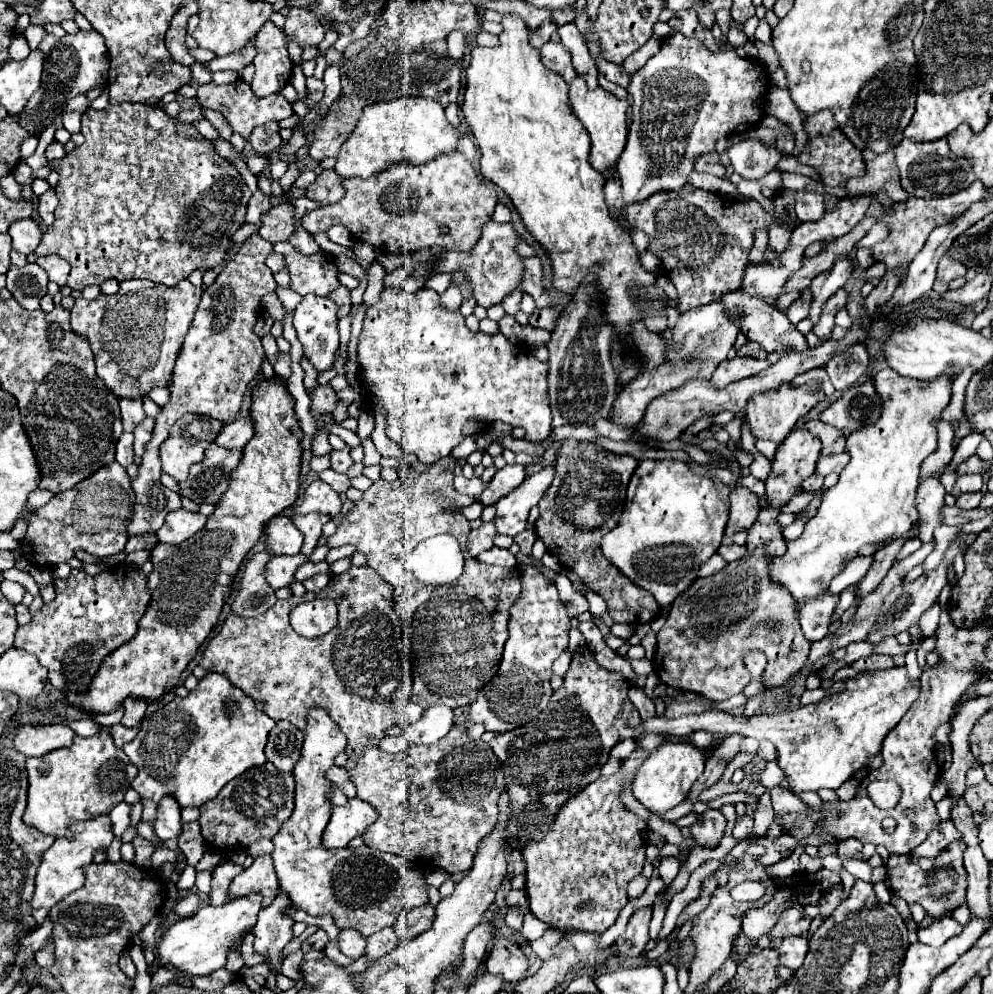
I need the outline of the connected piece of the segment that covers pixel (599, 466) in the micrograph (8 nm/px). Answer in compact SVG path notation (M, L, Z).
M565 439L557 455L557 475L551 483L551 493L539 505L541 517L535 525L537 537L545 543L547 551L575 571L583 583L601 595L607 603L607 611L615 623L649 623L659 617L659 605L649 591L637 587L627 579L599 549L599 543L607 531L611 531L621 517L625 491L629 477L637 467L637 459L629 455L609 453L587 445L587 441Z

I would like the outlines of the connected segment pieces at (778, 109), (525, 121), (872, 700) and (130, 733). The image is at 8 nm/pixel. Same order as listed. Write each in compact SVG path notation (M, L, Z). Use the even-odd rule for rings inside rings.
M773 85L771 91L769 91L769 97L766 98L765 111L793 129L793 133L795 134L795 148L791 156L797 157L805 149L809 137L802 126L801 111L793 107L793 101L787 95L787 89L781 89L781 87Z
M505 13L501 25L503 31L499 33L499 45L473 47L469 67L465 69L467 87L461 109L481 149L481 175L499 185L511 197L527 231L549 251L555 271L553 285L557 289L571 293L587 273L595 273L599 287L607 293L605 317L615 325L619 335L629 331L631 321L643 321L651 331L665 331L667 319L659 311L665 305L659 301L663 291L655 287L655 275L641 267L631 235L615 223L607 211L603 201L605 175L595 171L589 163L591 139L587 131L583 131L579 119L571 115L571 107L567 107L567 83L561 75L549 71L541 63L539 49L529 43L529 29L517 13Z
M893 667L887 671L873 671L873 673L859 673L859 677L853 677L847 681L845 693L833 695L829 699L823 699L813 705L797 707L789 705L779 709L779 715L755 715L755 717L743 717L743 715L731 715L727 711L719 709L709 709L699 715L683 715L677 719L667 719L667 717L651 717L643 721L643 733L663 733L673 739L685 739L693 731L705 729L711 733L741 733L745 737L755 737L755 739L771 739L775 747L779 747L779 767L785 771L785 781L783 787L789 789L791 793L799 795L803 791L819 791L823 787L827 789L839 789L847 779L853 777L853 773L869 763L869 759L877 757L881 753L883 739L887 733L901 721L901 717L907 713L911 703L917 699L919 693L919 681L909 685L907 671L905 667Z
M113 725L113 727L107 727L107 731L109 731L109 735L113 737L115 747L119 747L119 749L137 735L137 729L129 729L129 727L125 727L125 725Z

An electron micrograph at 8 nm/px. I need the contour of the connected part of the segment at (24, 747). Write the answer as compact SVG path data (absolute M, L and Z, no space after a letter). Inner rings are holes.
M25 725L17 731L13 743L19 753L27 757L41 757L49 751L71 747L73 737L75 731L71 731L67 725L43 725L43 727Z

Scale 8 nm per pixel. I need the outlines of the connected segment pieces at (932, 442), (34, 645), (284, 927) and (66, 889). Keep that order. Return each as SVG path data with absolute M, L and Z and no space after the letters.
M891 367L881 369L873 381L883 399L883 415L879 423L873 423L871 427L865 427L863 431L847 437L847 451L851 455L851 461L841 471L837 485L823 493L821 505L817 513L805 523L801 537L787 541L787 551L769 561L769 577L773 579L773 583L791 593L797 611L805 605L805 601L825 595L829 591L831 579L839 575L849 561L859 557L859 549L863 545L877 545L901 537L911 531L913 521L917 521L915 495L921 477L921 463L937 449L937 431L931 421L939 417L949 403L951 383L947 383L947 379L935 379L935 383L919 383L917 379L901 377Z
M113 565L105 573L95 577L87 575L85 571L73 569L69 579L55 579L53 585L57 591L57 599L51 605L43 605L39 613L33 613L33 621L29 625L19 627L19 631L15 633L15 647L35 653L39 661L49 669L51 685L61 693L85 691L91 683L91 677L97 673L101 661L111 651L133 639L133 635L137 633L137 623L151 601L151 591L147 589L147 575L139 567L131 565Z
M279 891L275 901L259 913L259 921L253 931L255 951L267 957L265 963L269 965L269 971L275 975L279 975L281 971L283 949L293 939L291 935L293 921L283 915L283 909L287 905L291 905L291 901L287 899L287 895L283 895L283 891Z
M99 815L95 819L89 819L87 823L75 823L75 827L71 827L75 839L73 841L55 839L51 849L43 855L41 867L37 871L35 895L33 895L33 903L31 903L37 927L49 915L49 909L53 905L57 905L65 895L69 895L69 893L77 891L79 887L83 887L83 883L85 883L83 867L93 863L93 855L97 851L105 851L111 845L111 841L113 841L113 829L111 827L113 827L113 823L111 823L109 815Z

